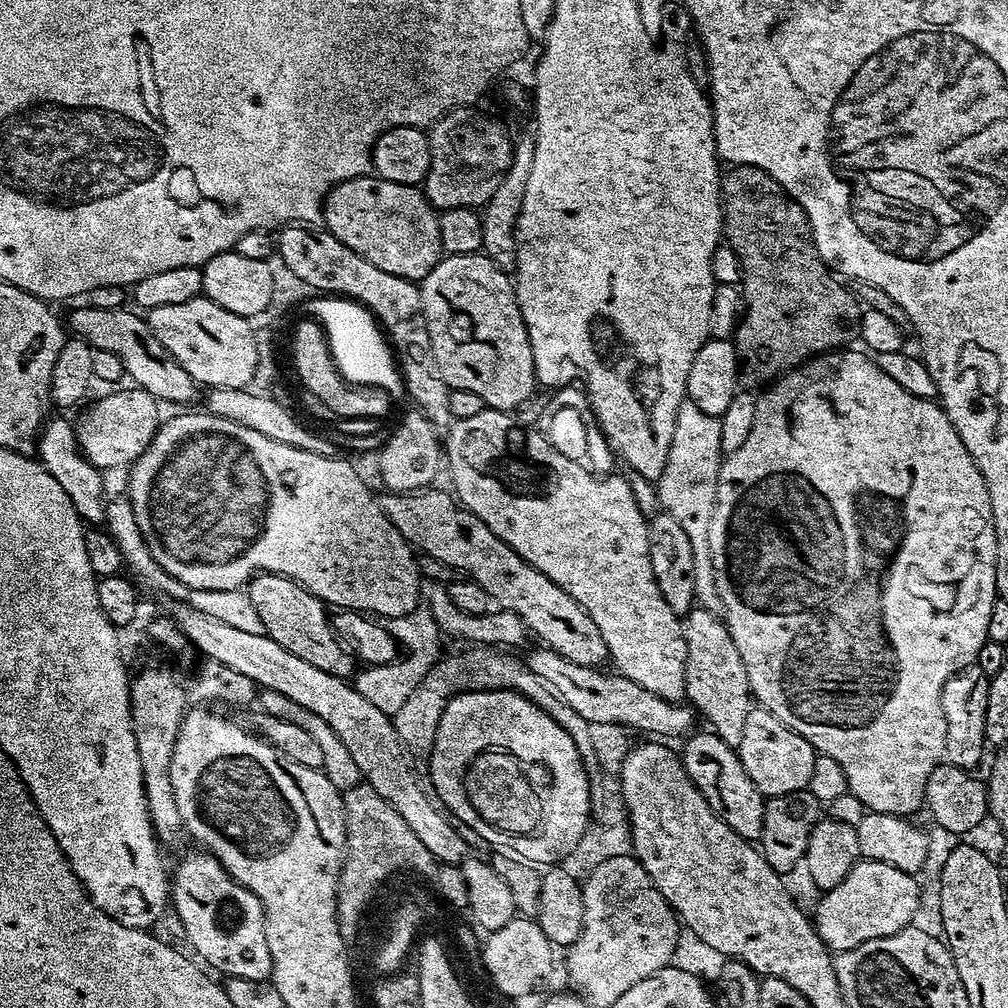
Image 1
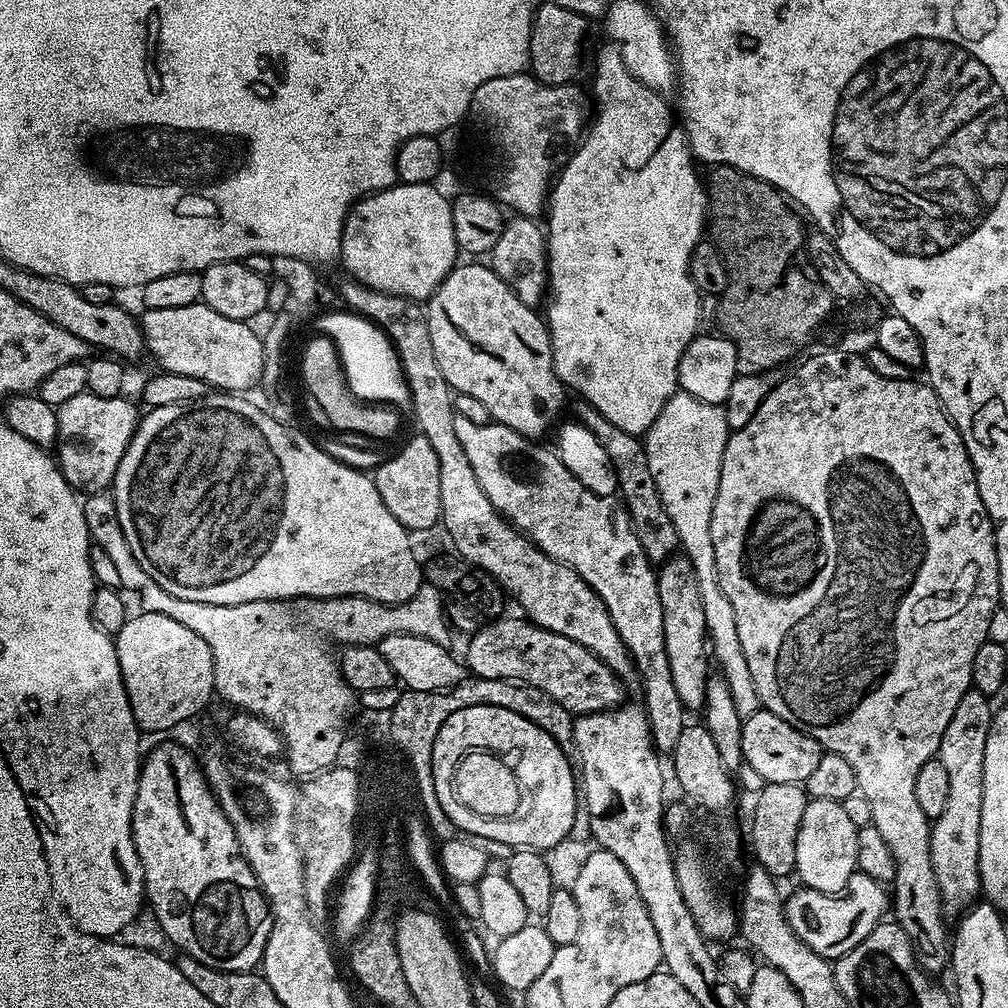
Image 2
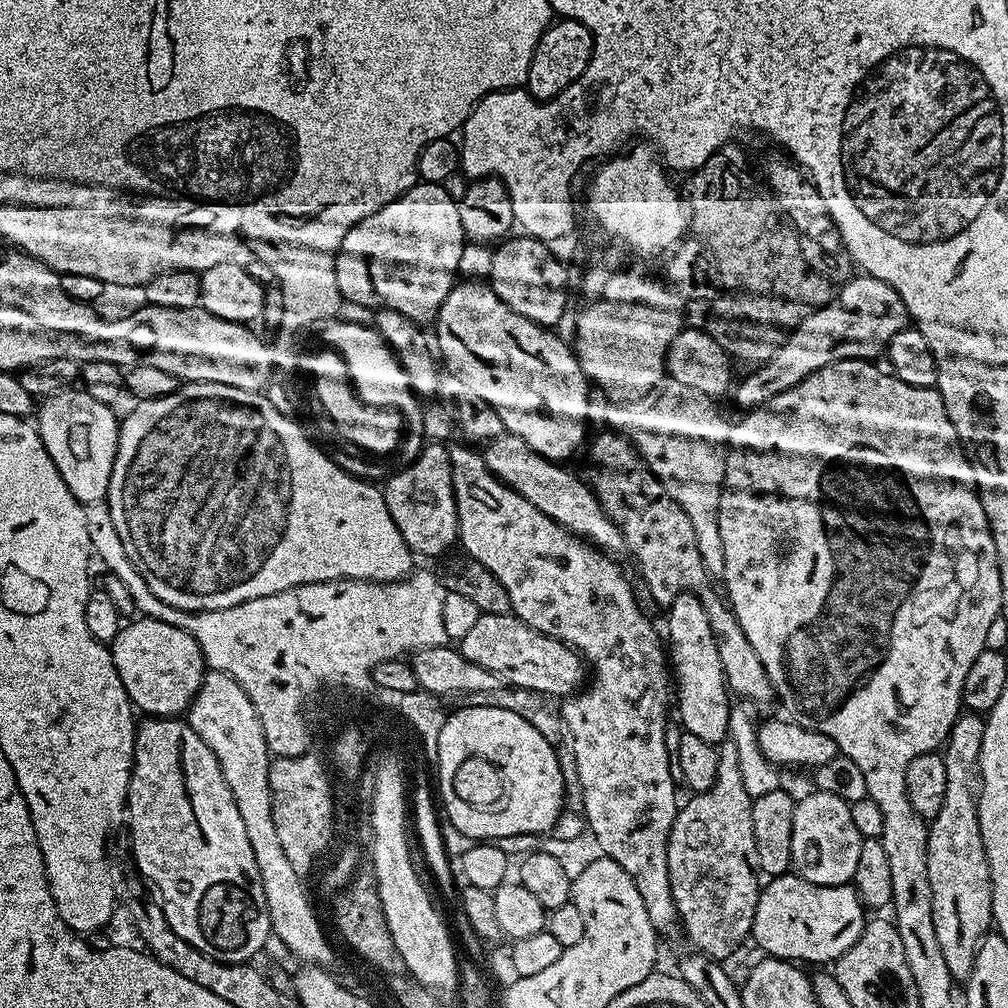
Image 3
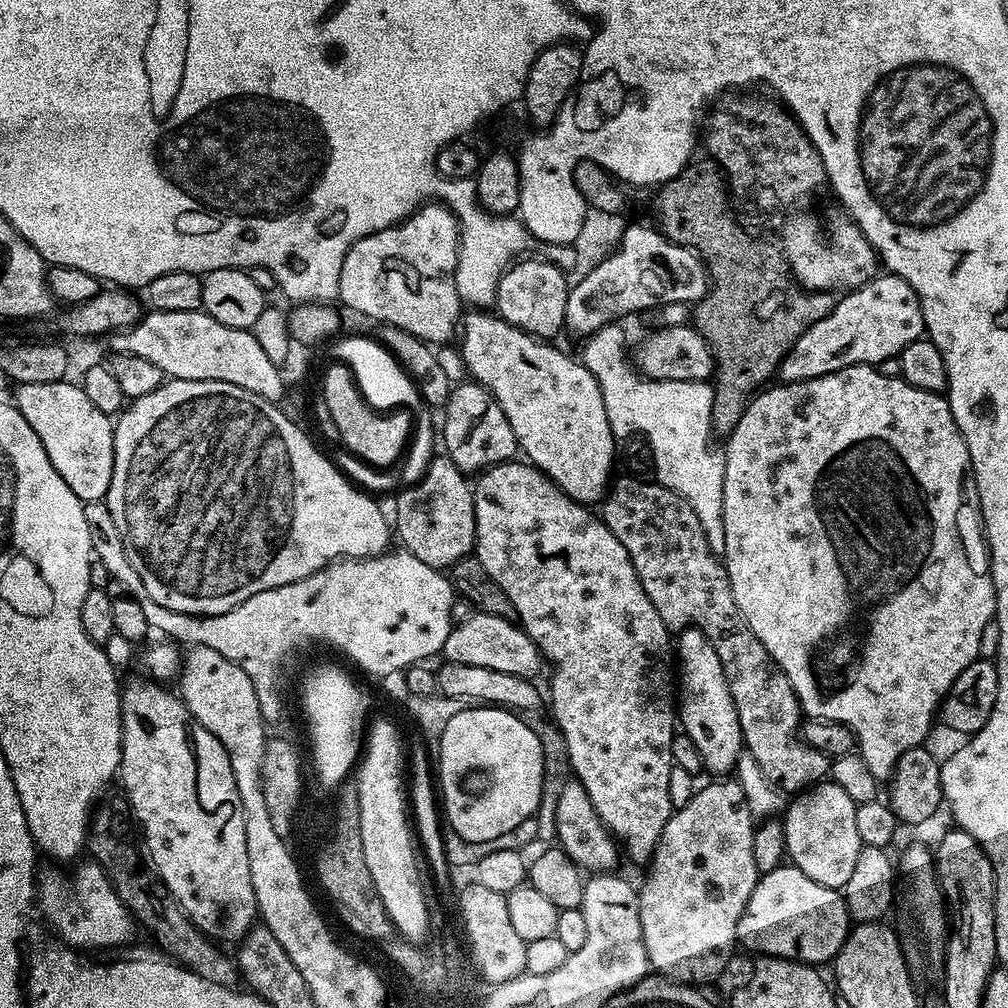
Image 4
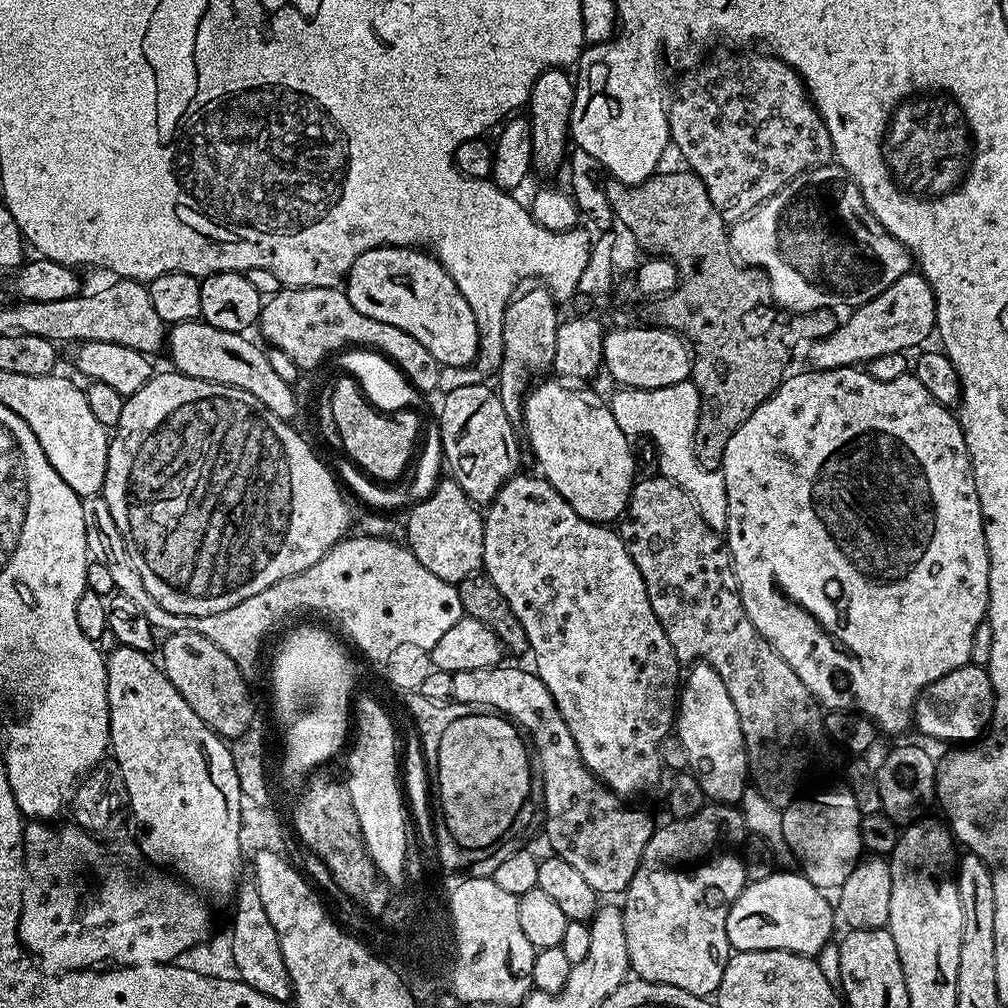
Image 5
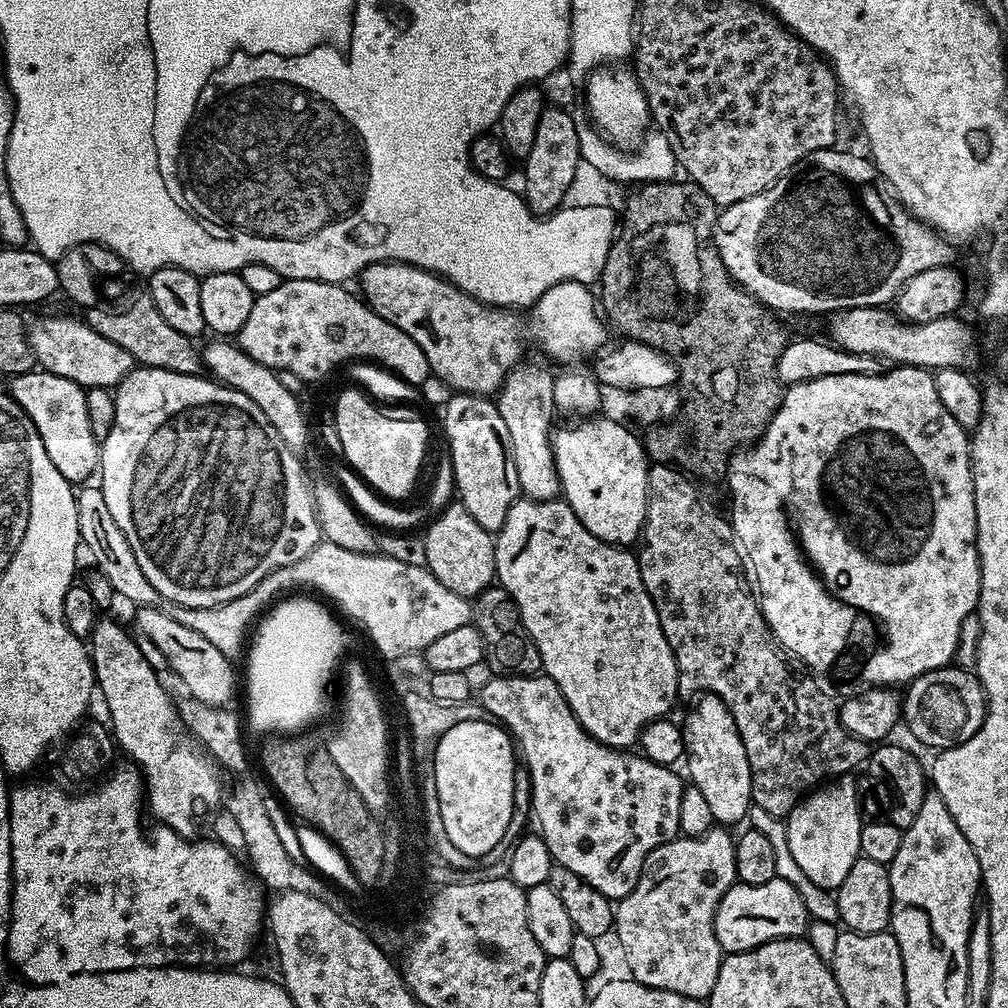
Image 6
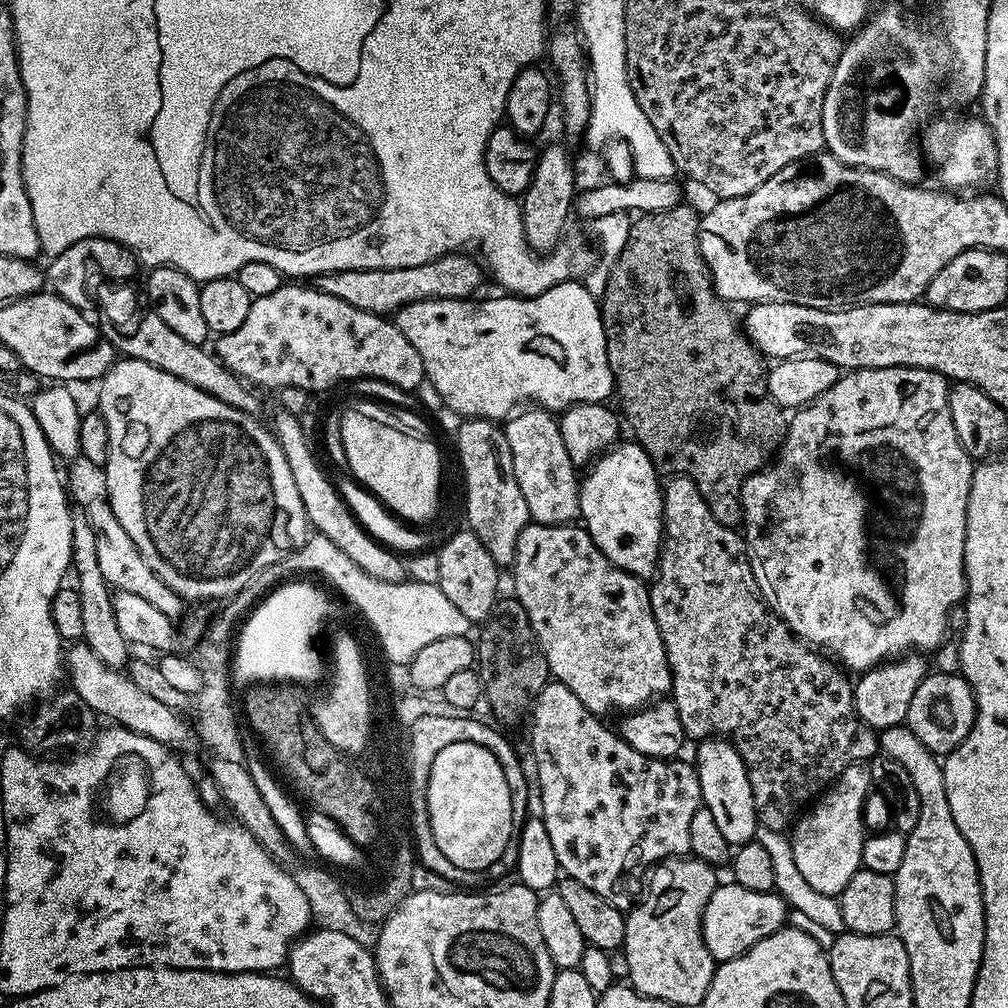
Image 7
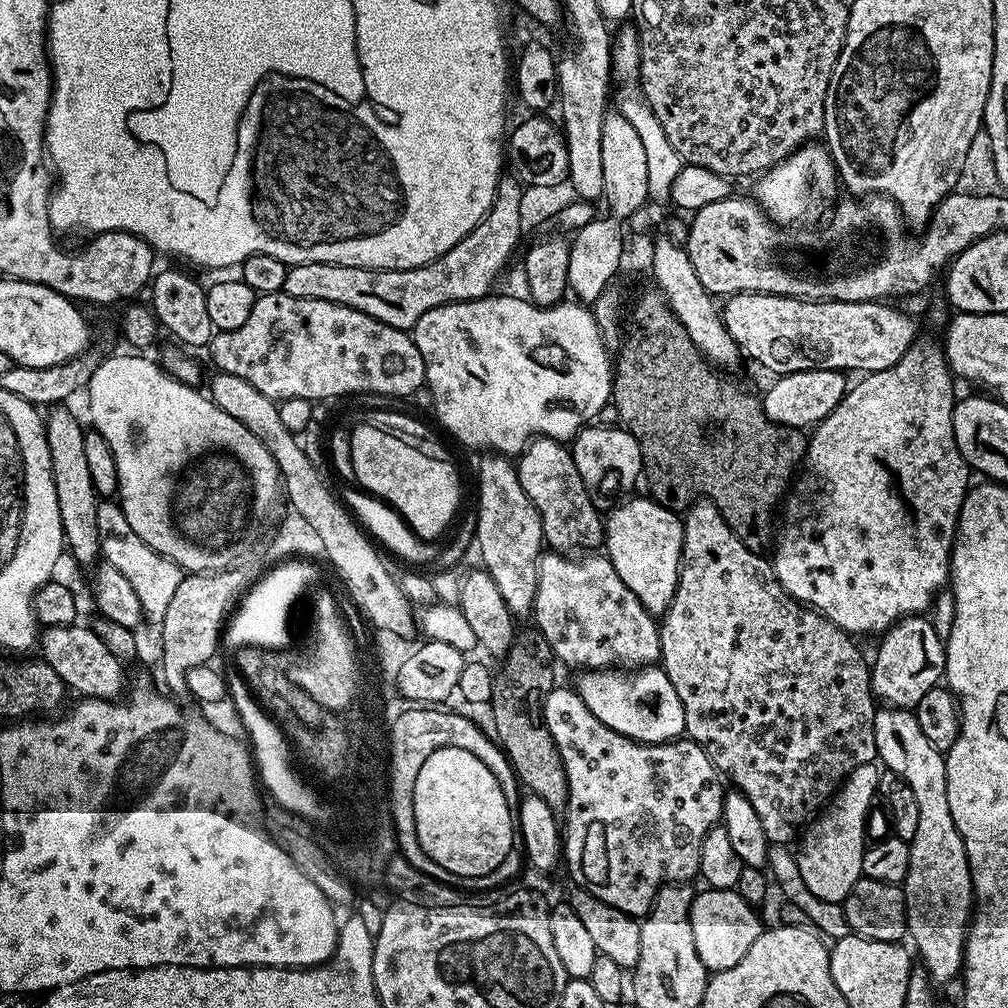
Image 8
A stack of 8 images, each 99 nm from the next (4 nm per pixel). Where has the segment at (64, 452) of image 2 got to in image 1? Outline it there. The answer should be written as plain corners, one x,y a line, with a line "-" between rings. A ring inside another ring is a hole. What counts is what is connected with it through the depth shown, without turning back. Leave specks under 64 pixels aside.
127,387
109,391
112,393
102,397
93,408
85,407
79,413
80,420
75,421
76,437
80,448
95,468
107,470
107,468
125,467
124,469
127,469
136,463
160,429
162,415
160,416
161,405
158,401
145,388

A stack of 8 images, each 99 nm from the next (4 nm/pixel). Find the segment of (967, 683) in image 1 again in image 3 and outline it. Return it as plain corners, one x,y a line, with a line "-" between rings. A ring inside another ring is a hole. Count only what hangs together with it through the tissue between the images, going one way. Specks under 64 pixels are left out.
965,711
954,722
948,739
942,748
946,762
946,798
942,810
928,824
928,849
926,850
926,874
930,878
932,891
932,913
934,914
934,934
938,934
938,947
953,981
967,981
974,966
974,958
980,943
989,935
992,922
992,879
986,850
982,846
982,834
978,822
978,773
980,771
980,751
985,717
979,712

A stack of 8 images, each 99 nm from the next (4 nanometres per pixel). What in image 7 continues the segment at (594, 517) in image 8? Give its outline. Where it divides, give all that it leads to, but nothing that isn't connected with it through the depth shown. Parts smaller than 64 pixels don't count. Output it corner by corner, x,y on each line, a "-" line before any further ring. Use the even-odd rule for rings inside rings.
532,406
529,409
513,415
503,425
504,437
512,455
514,478
518,478
518,490
522,490
522,498
526,498
528,515
535,523
571,524
580,515
580,480
577,465
573,464
570,454
566,454
566,442
562,442
557,417
548,409
539,406

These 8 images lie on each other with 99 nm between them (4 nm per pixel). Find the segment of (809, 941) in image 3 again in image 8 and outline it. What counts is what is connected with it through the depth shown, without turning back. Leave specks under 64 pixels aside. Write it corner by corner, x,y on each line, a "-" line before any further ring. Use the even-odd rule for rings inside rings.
708,888
704,892
697,891
692,898
690,910
690,930
694,930
694,950
698,950
698,958
708,967
709,973
715,974
742,962
746,950
754,946
754,942
760,936
762,925
756,917
757,909
746,902
740,893
731,888

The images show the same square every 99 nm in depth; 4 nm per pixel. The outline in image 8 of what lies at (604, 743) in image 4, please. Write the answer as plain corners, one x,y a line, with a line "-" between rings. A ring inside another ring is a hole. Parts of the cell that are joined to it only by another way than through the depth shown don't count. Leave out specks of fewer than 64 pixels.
556,550
545,551
540,557
540,565
538,566
538,586
534,594
531,615
533,617
536,616
535,627
546,638
553,657
555,657
559,663
561,660
562,663
569,664
570,667
576,668
575,670
615,668
617,666
652,666
660,659
660,630
657,621
649,615
648,611
638,602
638,598
634,598
634,590
630,590
630,586
626,586
626,582
622,582
622,578
618,578
618,570
614,570
614,566
608,561
607,555
561,554

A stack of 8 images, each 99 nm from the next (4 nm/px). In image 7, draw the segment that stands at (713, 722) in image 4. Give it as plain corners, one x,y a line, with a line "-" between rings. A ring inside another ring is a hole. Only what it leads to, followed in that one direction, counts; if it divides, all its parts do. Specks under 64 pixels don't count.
709,738
699,741
694,759
698,782
702,790
702,804
710,810
722,838
730,846
748,844
756,838
758,821
754,794
750,790
750,778
738,750
723,738

